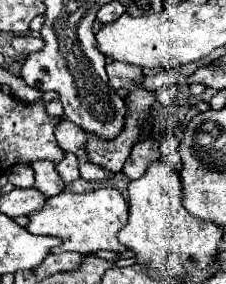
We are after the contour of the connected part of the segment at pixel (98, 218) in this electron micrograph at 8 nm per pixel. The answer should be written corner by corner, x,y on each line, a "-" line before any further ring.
94,189
86,193
62,191
50,197
38,213
30,215
28,231
36,235
56,235
62,237
62,251
76,251
92,255
94,251
124,251
126,247
118,241
118,231
128,221
128,201
116,189

